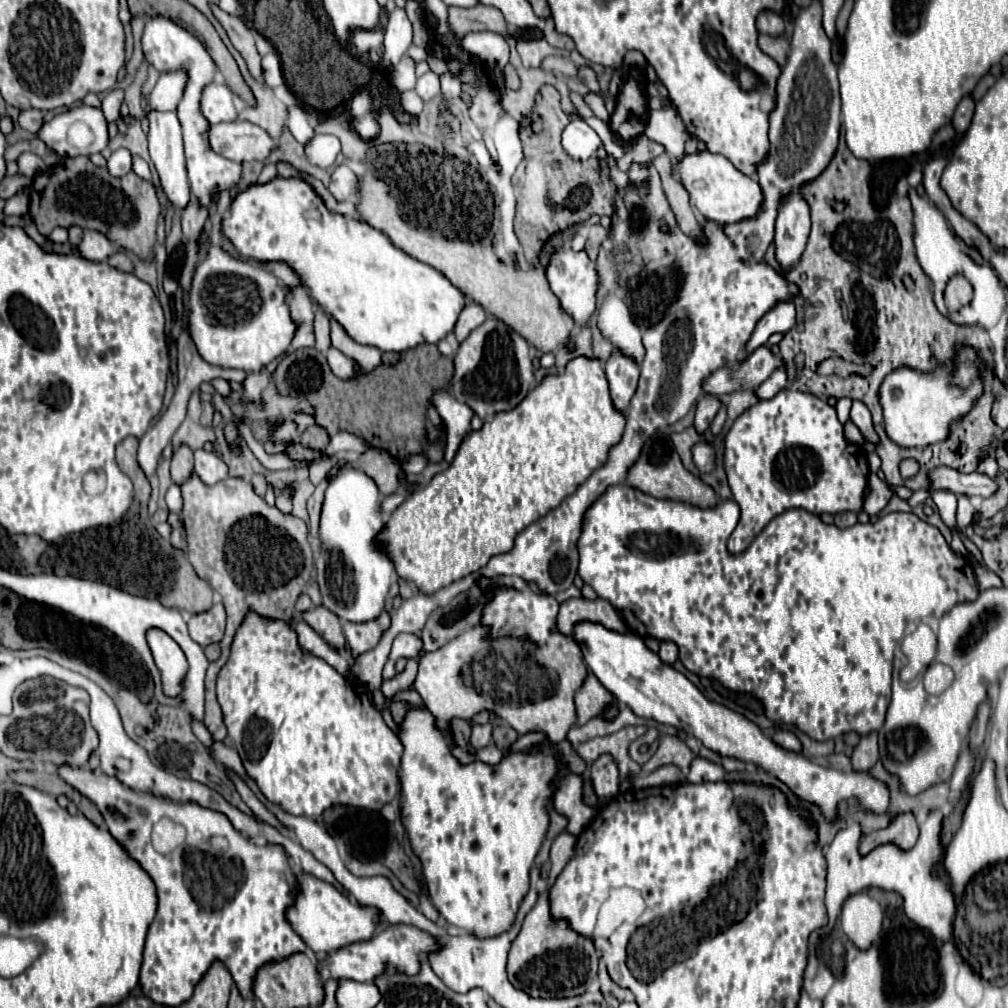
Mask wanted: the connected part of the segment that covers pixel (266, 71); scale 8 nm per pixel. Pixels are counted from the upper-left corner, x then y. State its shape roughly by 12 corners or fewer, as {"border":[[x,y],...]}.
{"border":[[279,56],[261,58],[263,82],[273,88],[283,84]]}

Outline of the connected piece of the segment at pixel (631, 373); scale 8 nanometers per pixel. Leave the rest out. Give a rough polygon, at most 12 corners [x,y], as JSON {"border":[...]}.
{"border":[[613,352],[605,362],[615,410],[635,394],[639,366]]}

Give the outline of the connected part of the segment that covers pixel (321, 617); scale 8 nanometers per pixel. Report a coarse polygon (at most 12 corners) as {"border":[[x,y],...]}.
{"border":[[325,606],[303,620],[337,652],[345,652],[339,618]]}

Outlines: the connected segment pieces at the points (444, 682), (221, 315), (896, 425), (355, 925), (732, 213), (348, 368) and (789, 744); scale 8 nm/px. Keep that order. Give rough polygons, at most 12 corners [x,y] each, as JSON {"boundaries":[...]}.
{"boundaries":[[[475,626],[425,652],[411,688],[445,728],[487,710],[563,742],[579,642]],[[213,246],[189,294],[189,332],[209,364],[261,370],[291,346],[283,284]],[[955,346],[929,372],[899,366],[879,386],[903,448],[949,438],[983,394],[985,360]],[[299,876],[287,920],[315,954],[369,940],[379,910]],[[685,154],[675,174],[719,224],[755,218],[759,182],[721,154]],[[335,348],[329,366],[341,379],[354,378],[360,366]],[[779,730],[773,740],[791,752],[801,752],[801,742],[791,730]]]}

